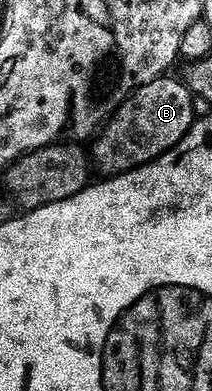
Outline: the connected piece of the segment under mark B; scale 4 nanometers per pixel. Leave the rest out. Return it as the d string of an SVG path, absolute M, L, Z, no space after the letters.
M171 76L158 77L136 89L98 130L95 146L90 146L89 153L94 164L104 169L104 174L125 173L139 165L146 165L172 149L196 121L196 98L187 88L186 80L179 78L178 81Z

